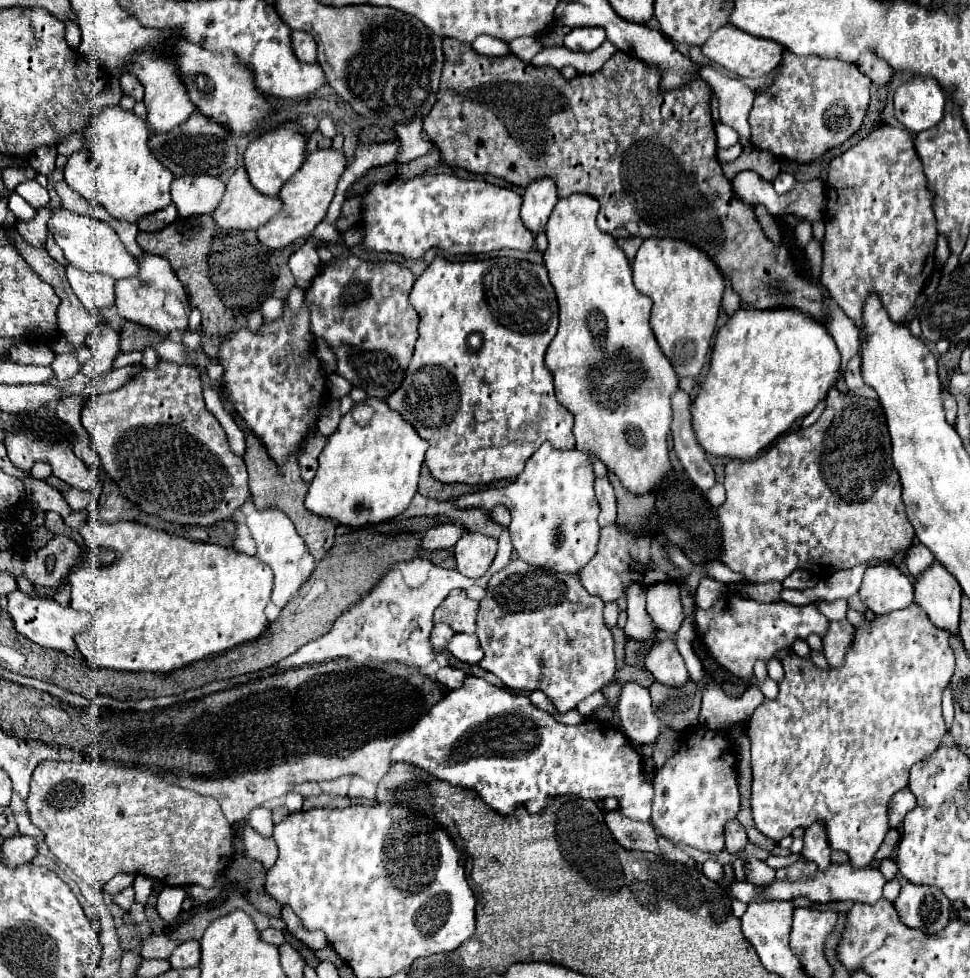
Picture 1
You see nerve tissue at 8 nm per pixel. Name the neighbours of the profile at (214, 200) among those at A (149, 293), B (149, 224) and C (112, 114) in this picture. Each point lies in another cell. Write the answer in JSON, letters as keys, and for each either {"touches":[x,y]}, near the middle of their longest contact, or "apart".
{"A":"apart","B":{"touches":[175,208]},"C":{"touches":[170,190]}}

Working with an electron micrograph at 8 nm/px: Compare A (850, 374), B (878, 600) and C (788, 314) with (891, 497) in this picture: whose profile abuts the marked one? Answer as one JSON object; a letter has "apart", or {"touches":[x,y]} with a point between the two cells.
{"A":{"touches":[862,396]},"B":{"touches":[878,562]},"C":{"touches":[761,451]}}

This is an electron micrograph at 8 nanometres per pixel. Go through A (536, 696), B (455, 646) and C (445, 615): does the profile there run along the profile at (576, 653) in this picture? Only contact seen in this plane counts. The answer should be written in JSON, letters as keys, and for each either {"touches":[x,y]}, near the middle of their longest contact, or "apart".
{"A":{"touches":[547,697]},"B":{"touches":[481,647]},"C":{"touches":[476,618]}}

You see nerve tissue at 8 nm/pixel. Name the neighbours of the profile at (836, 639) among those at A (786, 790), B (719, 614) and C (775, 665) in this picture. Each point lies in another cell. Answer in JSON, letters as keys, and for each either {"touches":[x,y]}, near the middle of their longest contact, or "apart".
{"A":{"touches":[847,653]},"B":{"touches":[828,630]},"C":"apart"}

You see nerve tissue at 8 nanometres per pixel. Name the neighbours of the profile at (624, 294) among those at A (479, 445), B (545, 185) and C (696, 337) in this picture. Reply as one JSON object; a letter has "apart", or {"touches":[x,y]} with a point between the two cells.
{"A":{"touches":[545,353]},"B":{"touches":[549,214]},"C":{"touches":[649,321]}}

